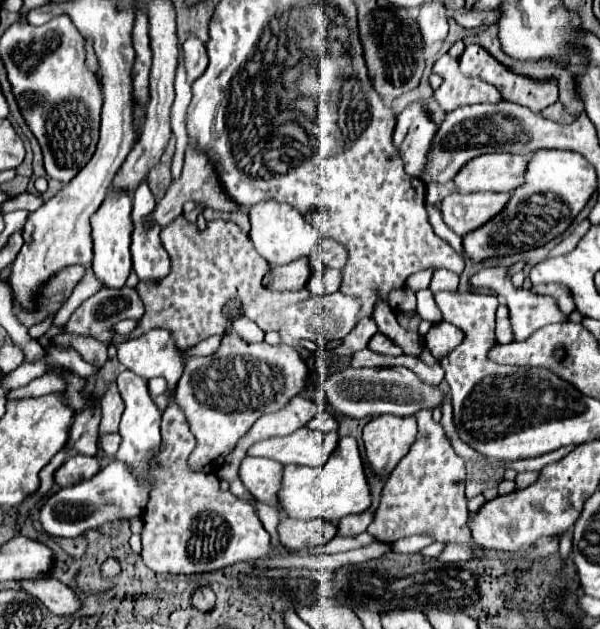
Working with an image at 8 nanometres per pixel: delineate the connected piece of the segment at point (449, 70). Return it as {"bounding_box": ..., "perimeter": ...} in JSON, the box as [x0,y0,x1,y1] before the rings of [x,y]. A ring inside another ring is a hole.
{"bounding_box":[433,41,503,112],"perimeter":[[[457,41],[448,54],[443,54],[433,66],[433,72],[443,78],[443,84],[439,86],[439,90],[435,90],[435,98],[445,112],[451,112],[459,106],[503,100],[499,92],[495,92],[495,86],[480,79],[471,81],[471,76],[461,74],[459,60],[453,57],[460,57],[464,49],[463,41]]]}

